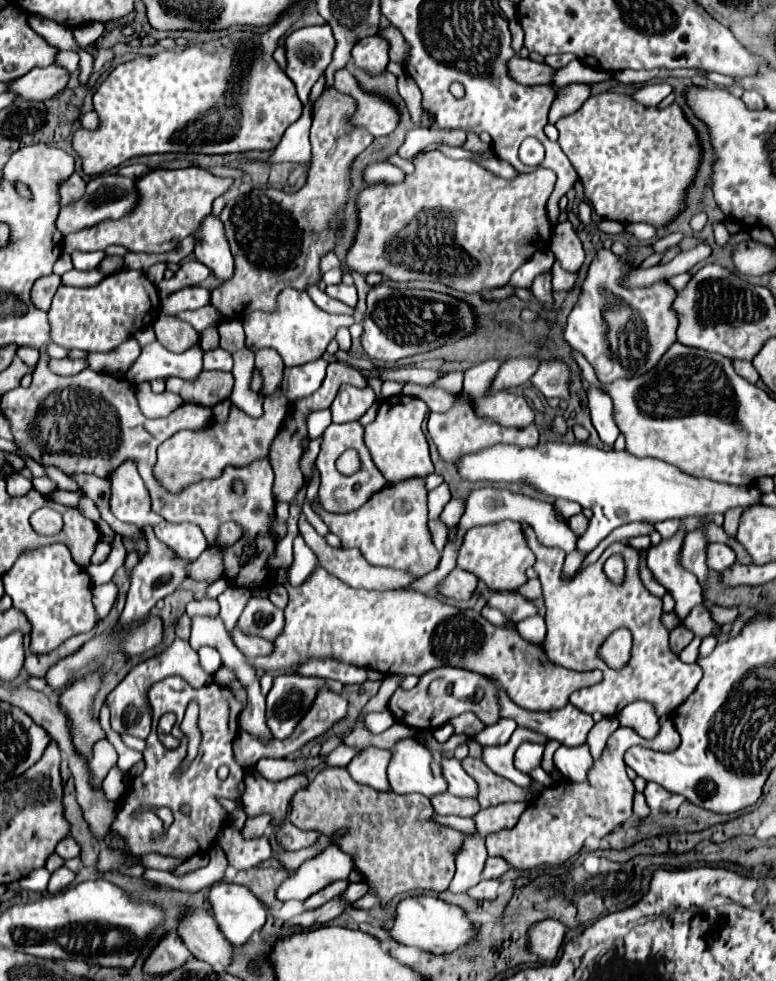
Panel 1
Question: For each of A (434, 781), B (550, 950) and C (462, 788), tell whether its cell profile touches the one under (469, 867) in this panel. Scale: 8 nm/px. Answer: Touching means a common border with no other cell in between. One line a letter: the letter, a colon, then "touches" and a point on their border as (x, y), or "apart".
A: apart
B: apart
C: apart

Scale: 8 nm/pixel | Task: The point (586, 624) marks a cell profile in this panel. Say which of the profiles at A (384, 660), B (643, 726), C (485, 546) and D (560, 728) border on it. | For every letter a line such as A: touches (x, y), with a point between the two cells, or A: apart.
A: touches (573, 670)
B: touches (637, 701)
C: touches (527, 543)
D: touches (579, 709)

